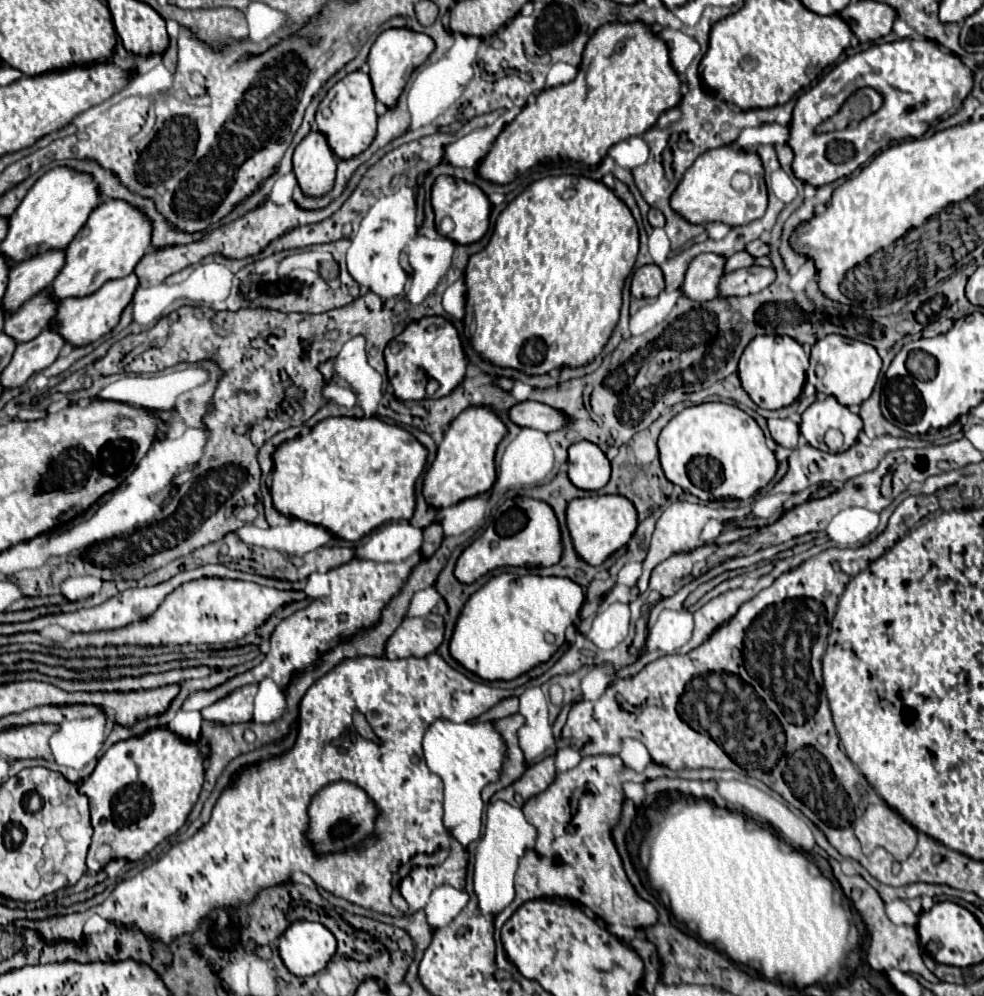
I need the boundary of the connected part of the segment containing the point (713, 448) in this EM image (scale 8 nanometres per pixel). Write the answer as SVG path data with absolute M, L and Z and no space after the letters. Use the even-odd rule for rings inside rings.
M724 402L684 408L662 428L658 450L666 478L704 502L752 498L774 478L778 464L756 420Z

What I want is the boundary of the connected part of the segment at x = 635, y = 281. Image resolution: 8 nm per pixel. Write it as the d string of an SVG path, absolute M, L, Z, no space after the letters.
M646 264L638 268L632 276L630 292L634 298L652 298L664 290L662 270L656 264Z

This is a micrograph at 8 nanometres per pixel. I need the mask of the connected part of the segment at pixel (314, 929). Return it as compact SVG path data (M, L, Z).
M296 920L278 938L278 954L294 976L320 972L336 952L336 938L318 922Z

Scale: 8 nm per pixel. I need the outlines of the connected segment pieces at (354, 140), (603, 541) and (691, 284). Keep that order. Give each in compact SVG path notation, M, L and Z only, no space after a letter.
M354 70L328 90L328 94L318 106L316 124L318 130L326 134L326 140L338 158L352 158L366 150L374 140L376 116L376 96L372 90L370 76L364 70Z
M618 494L576 498L566 510L566 524L574 542L576 554L590 566L600 566L612 552L622 548L638 526L638 516L634 504Z
M718 254L696 256L684 278L684 294L696 302L706 302L718 296L718 282L726 274L724 264L728 258L718 258Z

